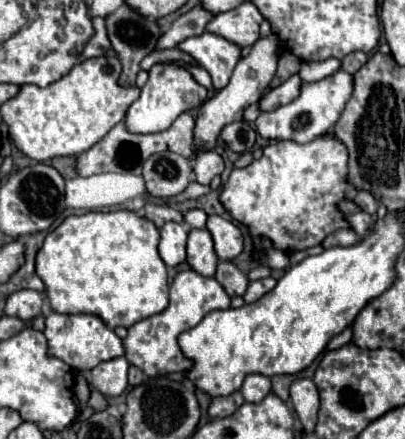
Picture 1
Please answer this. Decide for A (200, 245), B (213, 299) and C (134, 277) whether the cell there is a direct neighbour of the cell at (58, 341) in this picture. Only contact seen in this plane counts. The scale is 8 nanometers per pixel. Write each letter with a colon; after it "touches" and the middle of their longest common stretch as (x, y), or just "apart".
A: apart
B: touches (123, 347)
C: touches (82, 313)

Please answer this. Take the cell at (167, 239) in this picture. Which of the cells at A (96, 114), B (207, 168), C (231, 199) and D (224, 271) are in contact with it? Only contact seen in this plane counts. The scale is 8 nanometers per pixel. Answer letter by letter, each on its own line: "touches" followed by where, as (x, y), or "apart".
A: apart
B: apart
C: apart
D: apart

